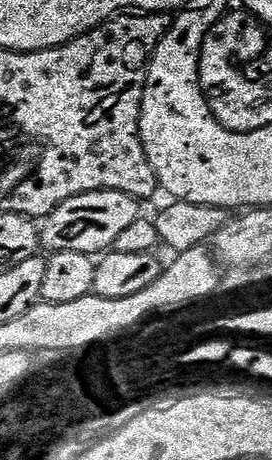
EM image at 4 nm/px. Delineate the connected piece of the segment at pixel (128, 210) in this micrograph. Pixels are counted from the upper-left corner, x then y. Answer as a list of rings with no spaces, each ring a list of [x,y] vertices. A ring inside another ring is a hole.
[[[98,190],[66,198],[62,206],[58,206],[49,216],[43,217],[39,225],[41,245],[48,248],[49,253],[74,250],[91,257],[107,253],[116,239],[142,216],[140,208],[141,201],[118,190]]]

